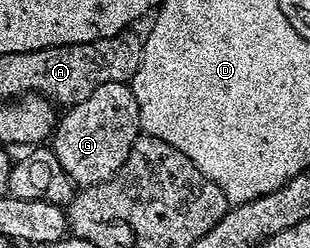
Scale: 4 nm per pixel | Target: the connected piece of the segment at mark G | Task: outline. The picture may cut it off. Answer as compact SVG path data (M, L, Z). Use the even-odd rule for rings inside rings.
M116 81L97 87L85 100L70 106L59 118L51 138L51 148L59 165L76 186L109 181L126 162L131 147L141 133L138 103L133 88Z

